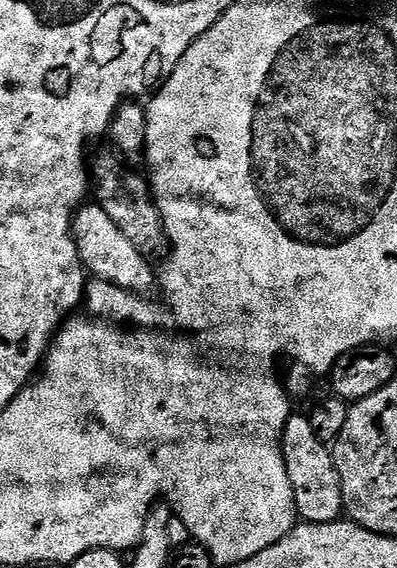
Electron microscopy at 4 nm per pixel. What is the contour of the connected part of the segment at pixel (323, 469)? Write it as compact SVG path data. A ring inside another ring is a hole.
M290 414L287 425L283 429L281 448L287 461L287 477L291 477L291 485L297 502L297 514L301 517L337 517L342 514L345 502L341 478L333 460L330 444L321 439L311 427L308 414Z

